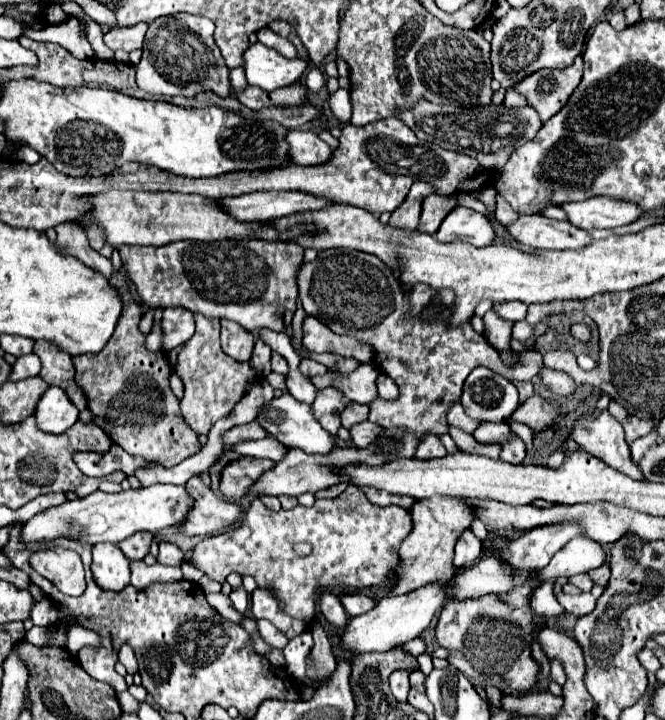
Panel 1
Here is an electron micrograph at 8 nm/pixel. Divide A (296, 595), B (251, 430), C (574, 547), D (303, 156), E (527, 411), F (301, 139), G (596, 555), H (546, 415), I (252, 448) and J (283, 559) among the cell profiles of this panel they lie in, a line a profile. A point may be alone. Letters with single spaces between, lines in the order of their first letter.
A J
B
C G
D F
E H
I

